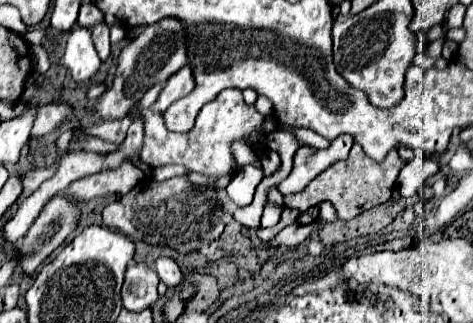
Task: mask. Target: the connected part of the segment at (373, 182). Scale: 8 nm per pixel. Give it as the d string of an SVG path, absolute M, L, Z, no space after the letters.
M357 143L353 145L351 153L347 159L333 163L331 167L327 167L321 175L317 175L301 193L293 193L285 197L285 207L291 209L299 209L299 211L307 211L309 207L329 201L333 203L333 207L339 213L339 219L353 219L355 215L359 215L363 209L375 207L385 203L391 197L391 191L395 187L397 175L403 169L405 161L401 159L393 159L393 153L387 155L385 163L377 163L373 159L369 159L365 155L365 151L361 151L361 147L357 147Z

